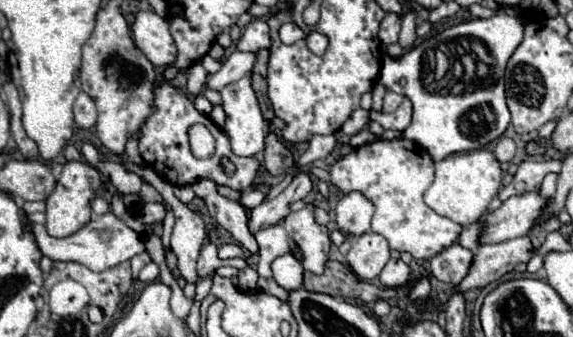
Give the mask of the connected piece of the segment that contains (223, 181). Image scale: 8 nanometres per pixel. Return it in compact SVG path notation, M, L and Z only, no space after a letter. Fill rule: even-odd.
M161 85L155 89L155 107L157 111L147 119L147 123L143 125L141 129L141 139L139 139L139 151L141 151L141 157L145 159L145 163L149 167L153 167L153 171L157 171L165 181L173 183L173 185L191 185L199 179L211 179L213 183L217 185L227 185L231 189L237 189L237 191L245 191L253 185L255 181L255 175L259 171L259 157L253 155L253 157L239 157L239 155L233 155L231 147L229 147L229 137L225 135L225 131L221 127L217 127L207 115L199 113L193 105L193 101L189 97L185 97L183 91L171 87L171 85ZM193 123L205 123L207 129L213 133L213 137L217 139L217 147L215 147L215 153L213 157L209 159L195 159L191 149L189 149L189 137L187 137L187 129L193 125ZM227 155L235 165L237 165L237 171L235 171L235 177L227 177L221 169L221 163L219 159Z

